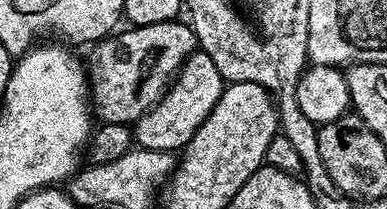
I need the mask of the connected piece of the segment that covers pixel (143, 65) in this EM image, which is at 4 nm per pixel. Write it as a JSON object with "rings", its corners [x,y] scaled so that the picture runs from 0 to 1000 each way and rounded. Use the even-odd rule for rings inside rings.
{"rings":[[[468,100],[344,124],[323,134],[333,144],[318,148],[315,139],[300,172],[264,182],[261,196],[238,206],[233,239],[240,244],[230,258],[230,297],[225,278],[225,388],[238,541],[264,589],[284,584],[320,603],[351,593],[437,435],[437,416],[447,407],[457,359],[468,344],[468,311],[512,234],[506,153],[496,120],[486,100]]]}

